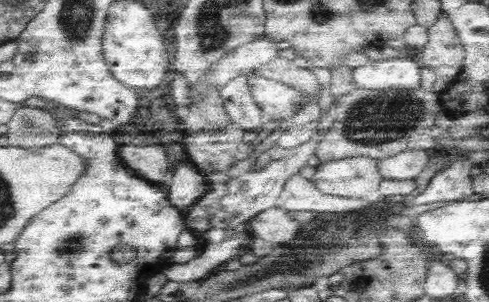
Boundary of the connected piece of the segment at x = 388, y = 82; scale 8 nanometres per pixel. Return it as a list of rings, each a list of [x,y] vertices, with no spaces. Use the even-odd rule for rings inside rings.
[[[415,57],[412,58],[389,58],[389,60],[368,60],[365,64],[361,64],[353,72],[343,70],[345,74],[349,74],[352,82],[355,82],[359,88],[367,88],[367,90],[383,90],[390,88],[415,88],[420,84],[420,67]]]

